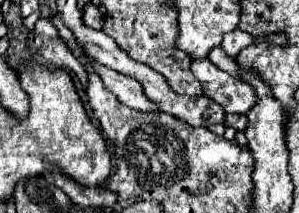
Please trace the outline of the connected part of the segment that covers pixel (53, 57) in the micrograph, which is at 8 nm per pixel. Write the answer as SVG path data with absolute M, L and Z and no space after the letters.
M38 19L36 27L34 27L34 41L36 41L36 49L38 53L52 65L56 67L68 67L78 79L80 83L86 87L88 83L88 73L84 69L84 65L72 55L72 51L68 49L68 45L64 45L64 39L60 37L58 29L52 25L52 21L48 19Z

